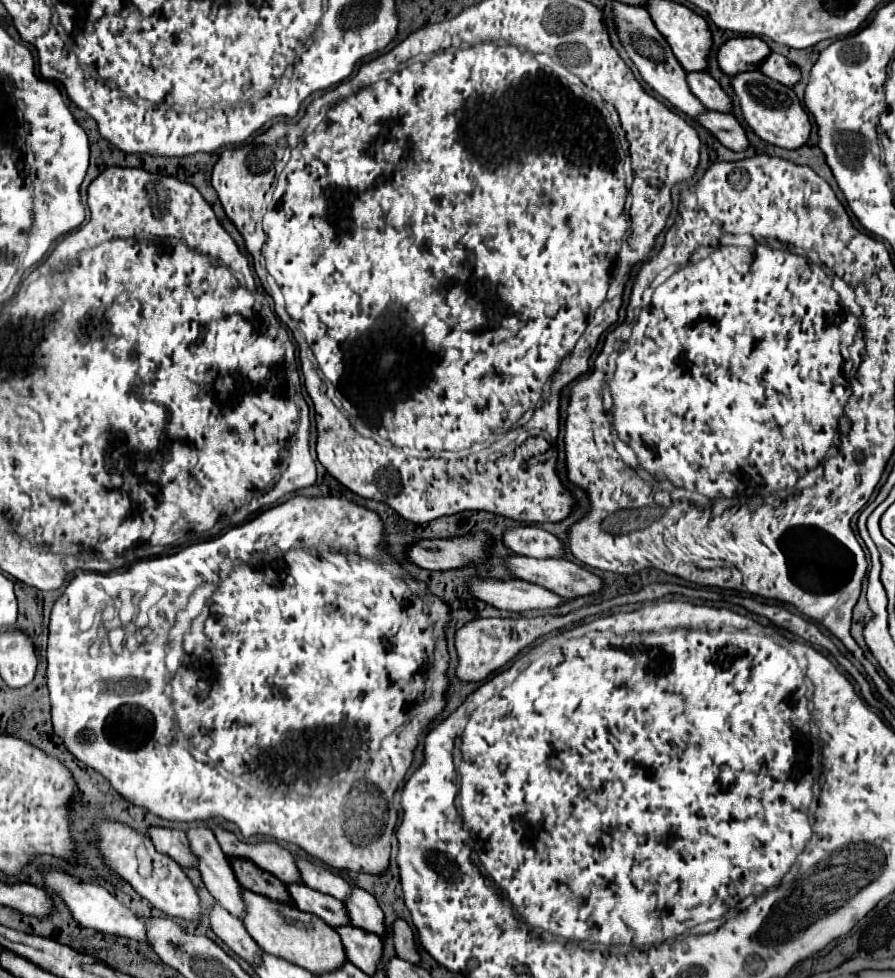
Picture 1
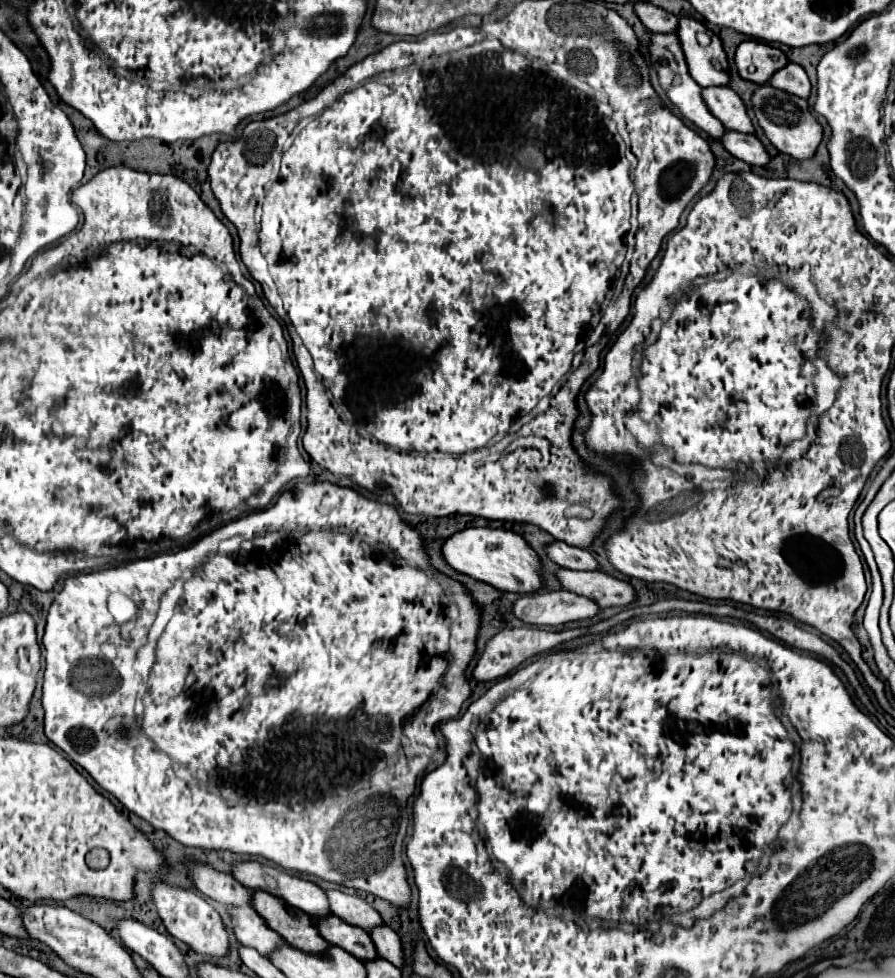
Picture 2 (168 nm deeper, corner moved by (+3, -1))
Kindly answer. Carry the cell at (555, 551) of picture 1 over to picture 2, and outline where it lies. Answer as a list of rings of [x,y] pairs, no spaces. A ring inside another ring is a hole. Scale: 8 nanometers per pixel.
[[[549,542],[543,546],[543,552],[547,554],[547,558],[555,564],[559,564],[561,568],[569,568],[569,570],[597,570],[597,562],[593,560],[593,556],[581,548],[569,546],[565,542]]]

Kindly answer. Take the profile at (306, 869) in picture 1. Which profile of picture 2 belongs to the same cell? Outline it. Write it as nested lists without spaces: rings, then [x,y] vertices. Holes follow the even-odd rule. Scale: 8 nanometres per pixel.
[[[327,890],[327,898],[331,904],[331,912],[353,926],[369,930],[383,924],[379,912],[359,896],[351,896],[341,890]]]

